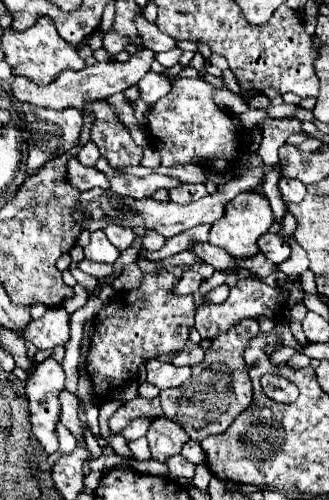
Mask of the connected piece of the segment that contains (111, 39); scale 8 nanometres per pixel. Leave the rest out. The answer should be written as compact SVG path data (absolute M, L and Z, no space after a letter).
M107 32L105 34L105 50L109 52L109 54L119 54L121 50L125 50L125 46L129 44L129 40L125 40L123 36L117 36L117 32Z

